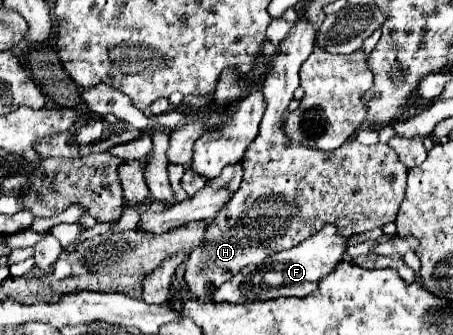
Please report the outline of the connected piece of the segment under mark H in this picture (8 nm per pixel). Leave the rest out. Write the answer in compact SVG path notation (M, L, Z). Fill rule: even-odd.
M300 17L280 43L262 81L266 111L258 137L246 149L240 189L210 223L200 249L194 249L186 259L184 279L190 293L198 299L208 299L244 267L264 261L270 253L296 247L328 223L338 225L340 235L350 237L396 221L406 191L408 169L388 145L362 145L356 139L348 139L334 153L322 153L290 141L282 131L284 111L300 83L298 73L312 47L314 29Z

